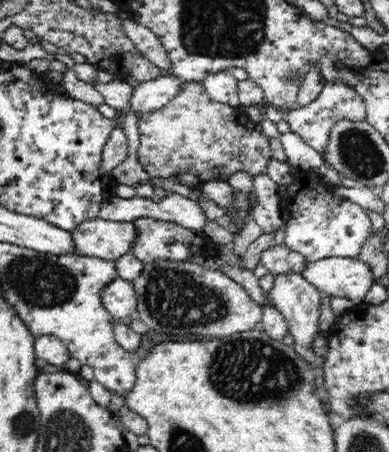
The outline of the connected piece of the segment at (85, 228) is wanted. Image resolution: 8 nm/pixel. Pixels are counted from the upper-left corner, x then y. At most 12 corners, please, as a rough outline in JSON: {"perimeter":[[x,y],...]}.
{"perimeter":[[100,217],[70,231],[74,254],[115,261],[136,227]]}

